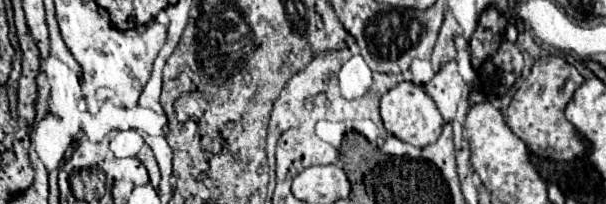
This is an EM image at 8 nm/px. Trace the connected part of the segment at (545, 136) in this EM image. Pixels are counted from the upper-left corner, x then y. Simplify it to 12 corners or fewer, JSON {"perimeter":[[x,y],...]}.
{"perimeter":[[555,55],[535,61],[507,125],[539,157],[583,157],[565,107],[583,77]]}

